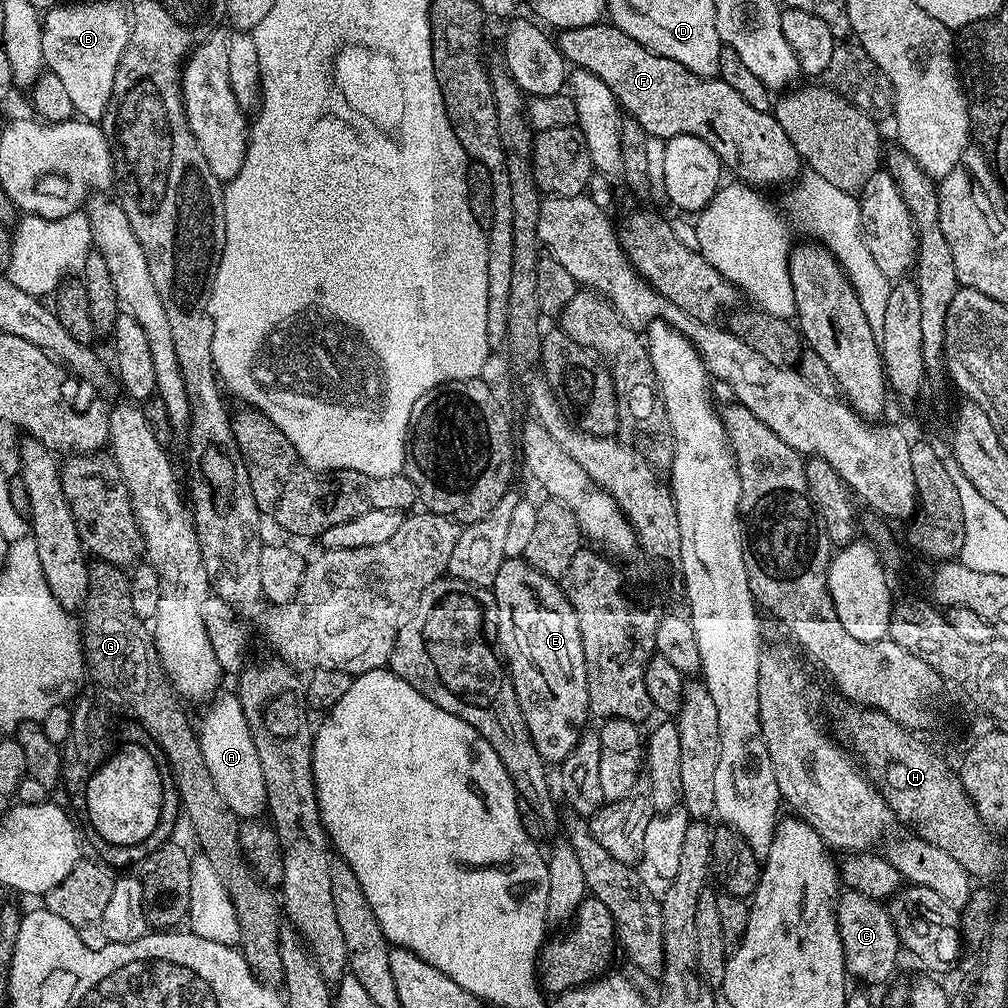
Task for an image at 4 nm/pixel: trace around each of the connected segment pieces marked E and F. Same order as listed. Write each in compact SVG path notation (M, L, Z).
M505 558L498 566L498 578L494 578L490 589L498 610L498 638L502 655L512 676L518 706L526 718L530 738L538 754L549 765L559 766L578 746L584 723L590 720L588 710L588 675L584 651L578 630L578 618L566 598L563 587L546 574L534 570L523 558Z
M599 22L582 26L580 29L561 31L558 36L558 47L569 65L585 68L590 74L600 76L602 82L610 86L621 109L631 119L636 120L638 126L642 126L642 130L647 132L649 137L665 141L678 134L694 134L694 138L702 138L702 142L711 146L725 169L733 168L736 171L737 181L755 186L760 190L768 190L764 188L772 188L783 180L790 179L791 181L801 171L802 161L796 153L796 147L790 142L790 138L786 138L786 130L778 126L772 112L754 110L754 106L746 106L744 99L733 88L726 86L724 80L699 76L688 72L686 66L670 58L655 56L647 48L634 42L634 38L618 30L615 24Z

